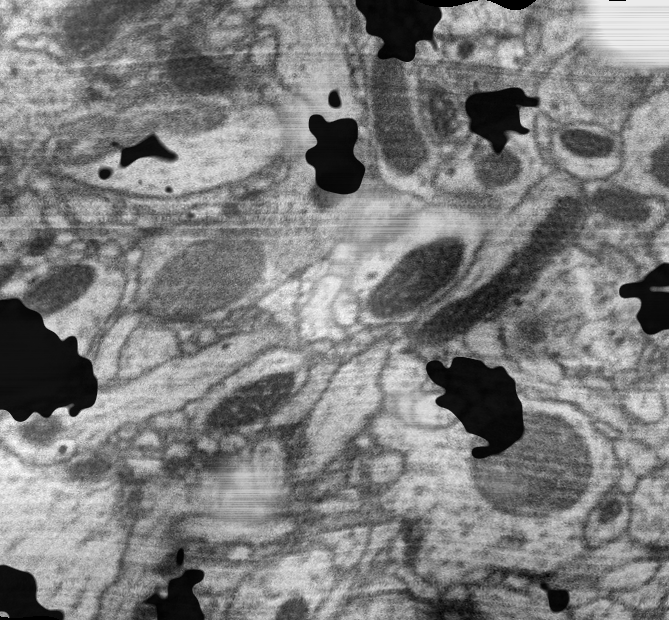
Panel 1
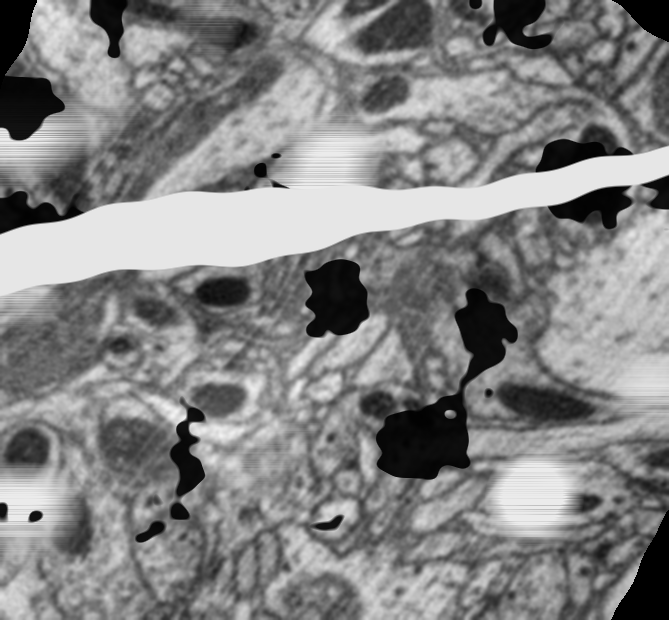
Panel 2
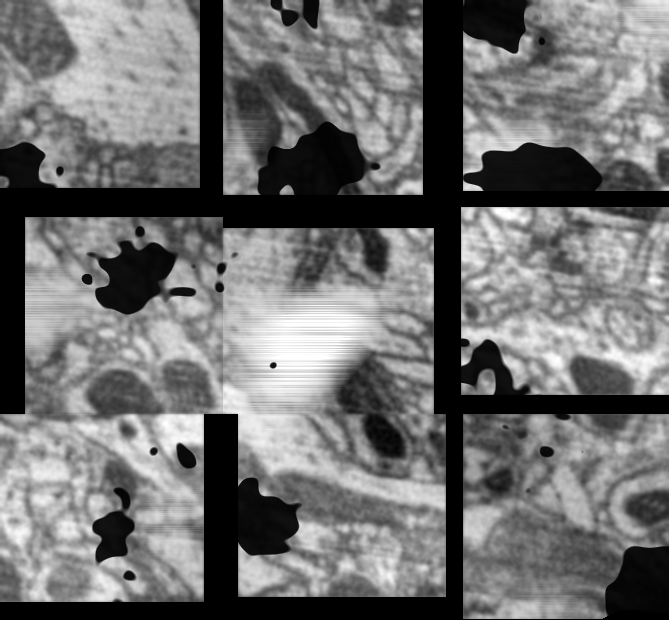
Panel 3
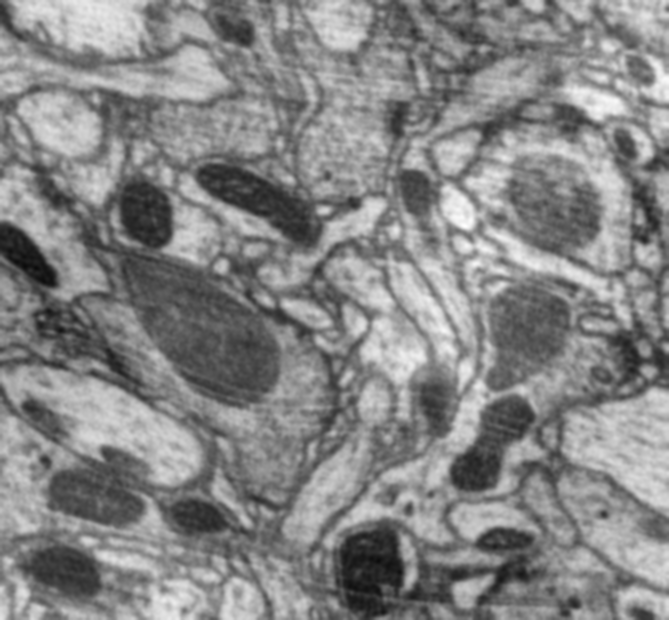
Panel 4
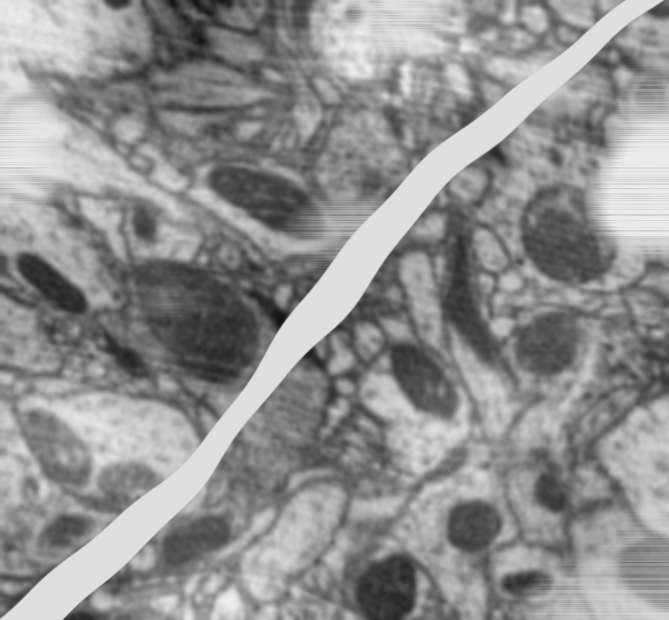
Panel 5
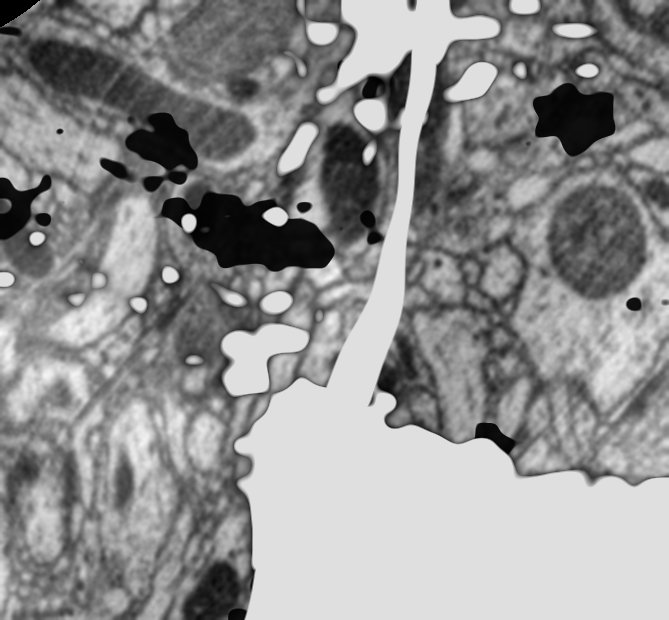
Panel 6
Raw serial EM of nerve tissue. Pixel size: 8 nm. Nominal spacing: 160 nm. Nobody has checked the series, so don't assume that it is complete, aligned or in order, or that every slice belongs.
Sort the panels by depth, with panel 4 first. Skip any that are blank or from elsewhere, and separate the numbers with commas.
4, 5, 1, 6, 2, 3

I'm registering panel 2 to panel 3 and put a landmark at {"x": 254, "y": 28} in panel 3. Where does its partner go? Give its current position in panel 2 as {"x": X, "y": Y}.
{"x": 592, "y": 438}

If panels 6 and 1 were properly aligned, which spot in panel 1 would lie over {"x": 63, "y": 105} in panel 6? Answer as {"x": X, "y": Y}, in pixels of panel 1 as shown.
{"x": 339, "y": 26}

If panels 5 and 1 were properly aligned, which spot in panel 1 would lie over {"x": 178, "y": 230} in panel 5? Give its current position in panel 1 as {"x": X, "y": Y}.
{"x": 161, "y": 370}

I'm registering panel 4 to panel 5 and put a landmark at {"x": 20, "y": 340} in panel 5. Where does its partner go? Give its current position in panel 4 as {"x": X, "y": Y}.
{"x": 6, "y": 324}

